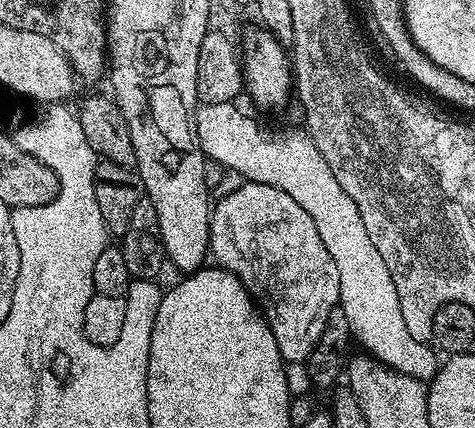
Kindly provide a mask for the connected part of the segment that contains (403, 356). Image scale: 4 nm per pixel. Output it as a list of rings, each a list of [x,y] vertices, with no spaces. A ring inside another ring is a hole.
[[[233,102],[201,104],[197,108],[197,135],[199,136],[199,144],[201,145],[202,152],[205,153],[206,159],[218,161],[219,164],[225,166],[226,171],[233,173],[234,170],[235,173],[242,174],[240,177],[246,182],[271,184],[275,188],[287,192],[287,196],[291,196],[291,200],[295,200],[295,204],[299,204],[299,208],[303,208],[303,212],[307,212],[307,216],[311,216],[311,220],[315,220],[315,228],[319,228],[319,237],[323,239],[323,245],[327,248],[327,252],[331,252],[331,260],[335,260],[335,268],[339,268],[339,296],[341,297],[339,309],[347,316],[350,324],[366,322],[367,325],[373,326],[372,357],[376,358],[379,362],[384,362],[387,366],[396,368],[400,374],[413,374],[414,377],[422,380],[432,379],[439,365],[439,358],[436,358],[438,355],[426,343],[411,340],[411,332],[407,332],[407,323],[404,322],[403,312],[399,309],[399,292],[395,292],[395,280],[391,280],[391,272],[387,272],[387,264],[383,264],[383,256],[379,256],[379,251],[375,249],[375,244],[371,244],[371,236],[367,236],[367,228],[363,228],[363,216],[359,216],[359,208],[355,204],[355,200],[351,200],[351,196],[347,196],[347,192],[343,192],[343,188],[339,188],[339,180],[335,180],[335,172],[331,172],[327,160],[323,160],[323,156],[319,156],[319,152],[315,148],[313,141],[309,138],[308,133],[302,132],[300,129],[298,130],[285,130],[282,134],[277,130],[264,130],[255,119],[248,118],[237,107],[237,104]]]

